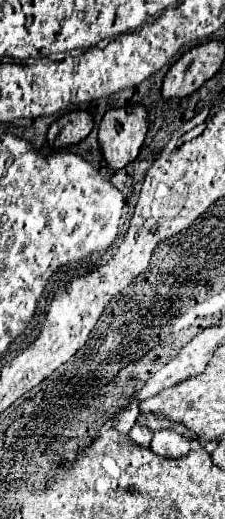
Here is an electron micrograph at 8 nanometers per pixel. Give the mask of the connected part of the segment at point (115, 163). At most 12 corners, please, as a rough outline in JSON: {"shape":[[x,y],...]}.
{"shape":[[143,106],[109,110],[99,146],[109,168],[125,168],[147,132]]}

